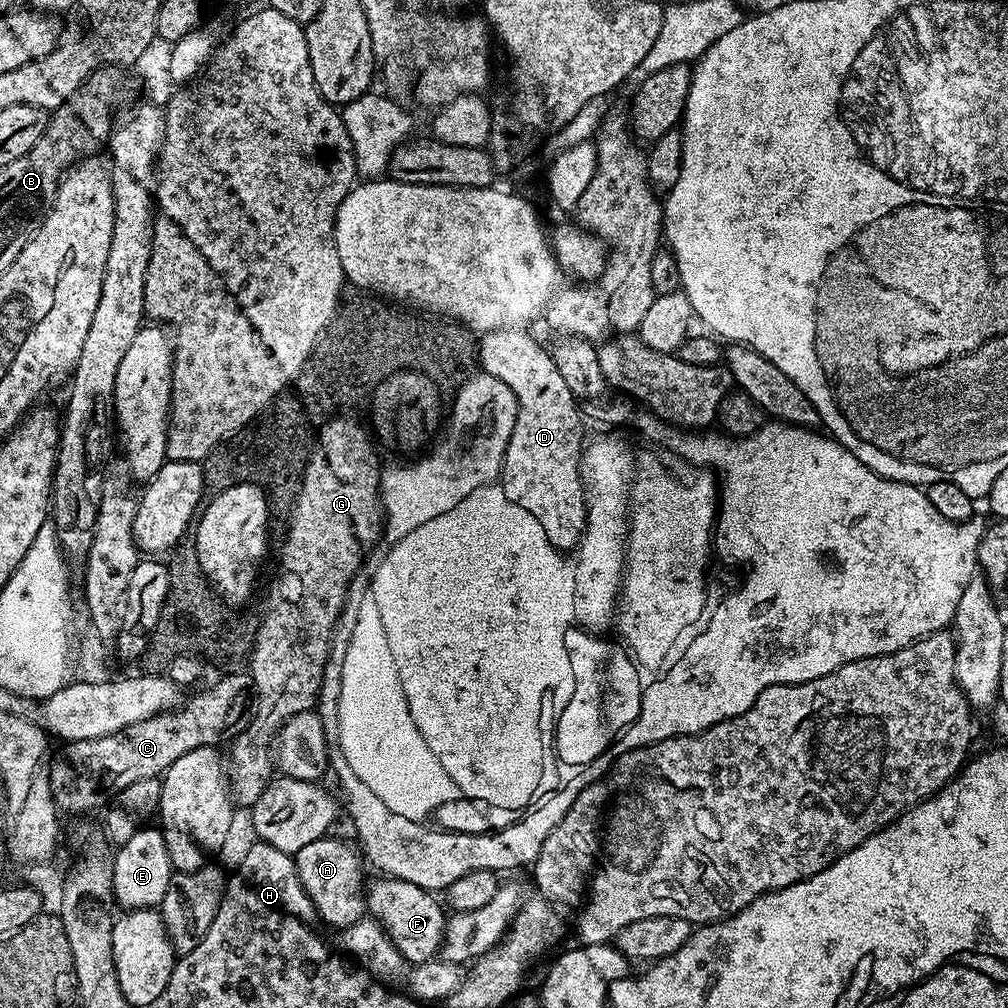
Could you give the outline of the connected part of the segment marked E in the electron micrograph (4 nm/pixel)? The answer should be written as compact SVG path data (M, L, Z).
M141 826L124 844L115 849L112 861L112 894L121 909L155 909L170 886L174 869L159 827Z

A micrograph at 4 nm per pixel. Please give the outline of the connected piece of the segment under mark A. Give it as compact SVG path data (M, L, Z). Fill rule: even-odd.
M332 834L324 835L316 841L307 843L294 855L298 882L310 898L321 925L343 930L365 919L364 893L366 861L355 843L335 840Z

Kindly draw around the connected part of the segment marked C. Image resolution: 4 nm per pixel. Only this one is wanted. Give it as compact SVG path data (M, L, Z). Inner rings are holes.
M224 674L219 678L221 680L213 688L208 688L205 692L200 692L197 696L190 697L189 700L187 697L183 703L167 712L159 712L157 716L151 716L142 722L134 722L120 732L103 736L97 740L71 741L65 747L68 748L64 752L65 761L60 760L53 768L50 768L50 795L55 807L61 813L88 812L91 808L96 808L100 804L100 792L96 788L88 788L91 784L101 784L104 788L112 788L111 790L130 788L134 782L163 777L164 771L174 762L178 762L178 758L182 758L182 754L190 754L190 750L220 746L223 740L225 742L235 740L238 733L245 732L248 728L250 719L250 680L244 674ZM67 763L72 767L72 772L76 775L77 782L84 788L68 788Z

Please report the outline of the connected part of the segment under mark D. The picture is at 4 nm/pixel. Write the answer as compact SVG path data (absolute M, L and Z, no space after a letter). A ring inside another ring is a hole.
M523 327L519 328L500 328L496 332L485 332L479 337L480 342L480 364L485 373L494 378L498 378L502 382L506 382L506 386L510 386L510 390L516 395L516 421L514 422L514 430L508 439L506 446L506 454L504 455L504 470L502 473L502 483L504 485L504 493L510 502L514 502L519 508L526 506L526 514L536 519L534 522L536 528L547 530L549 533L567 533L574 535L575 531L579 531L581 526L590 523L589 501L586 499L584 491L584 478L582 475L582 453L586 447L586 424L580 421L580 408L575 396L572 395L570 386L566 386L566 381L562 379L562 374L558 370L558 366L554 366L554 358L551 351L547 347L544 348L528 333Z

